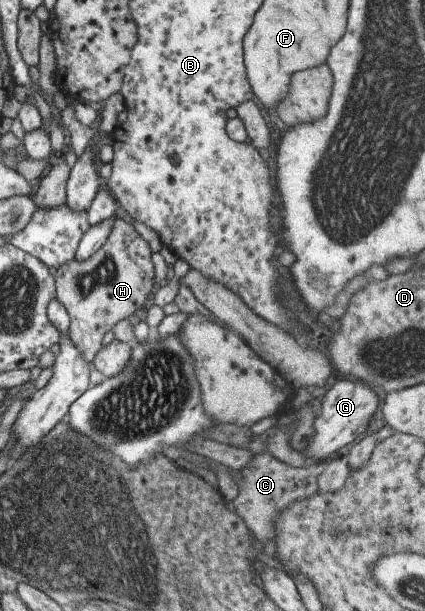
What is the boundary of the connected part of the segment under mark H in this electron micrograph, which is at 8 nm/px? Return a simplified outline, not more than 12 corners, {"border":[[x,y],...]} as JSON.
{"border":[[114,216],[108,240],[54,273],[88,363],[154,287],[149,244]]}

